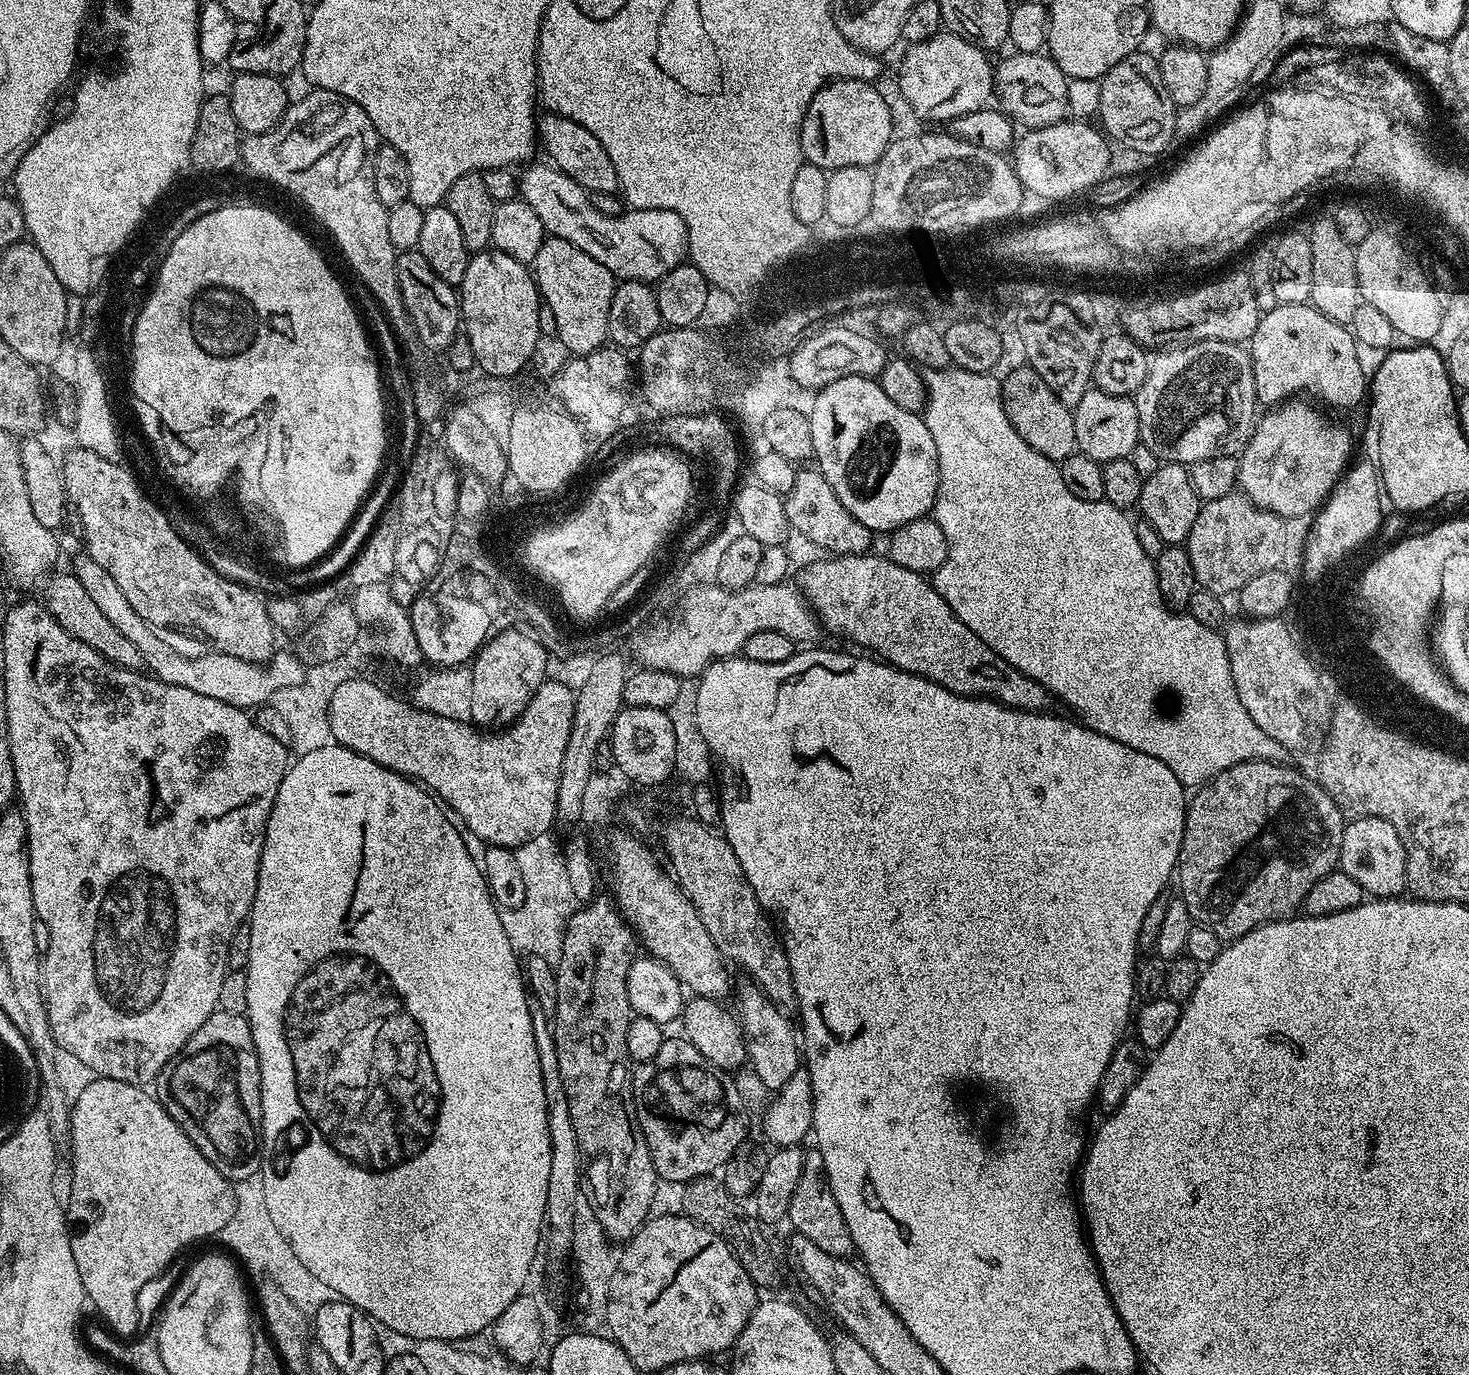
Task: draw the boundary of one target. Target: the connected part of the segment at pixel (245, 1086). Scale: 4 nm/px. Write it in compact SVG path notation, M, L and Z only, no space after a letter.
M214 1011L182 1046L182 1050L156 1075L154 1095L168 1111L170 1118L188 1135L190 1142L227 1180L239 1182L257 1175L262 1155L262 1098L260 1097L260 1067L254 1050L254 1038L247 1015Z

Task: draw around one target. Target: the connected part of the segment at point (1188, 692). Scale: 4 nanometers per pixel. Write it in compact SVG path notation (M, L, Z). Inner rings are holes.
M955 366L938 368L924 376L928 403L925 404L922 415L924 425L930 430L930 438L934 438L940 467L934 519L938 526L942 526L942 534L946 534L948 543L946 562L942 562L940 569L931 577L931 582L938 594L946 598L946 606L950 606L956 617L970 626L970 630L974 630L974 634L978 634L978 638L982 638L982 642L986 642L986 646L994 650L994 654L998 654L1010 666L1022 670L1022 674L1034 678L1034 682L1042 685L1055 699L1057 696L1066 707L1073 708L1077 712L1075 715L1087 722L1094 731L1122 742L1122 746L1130 746L1142 754L1150 754L1150 758L1158 758L1158 762L1166 762L1166 766L1174 770L1181 785L1203 786L1222 770L1242 764L1245 757L1276 756L1279 760L1285 760L1285 751L1264 736L1258 722L1254 722L1254 718L1246 714L1242 698L1238 698L1223 635L1215 628L1202 626L1202 622L1183 611L1173 611L1168 607L1159 592L1154 560L1147 556L1138 542L1133 517L1128 517L1131 515L1125 509L1114 507L1108 500L1083 500L1070 494L1070 486L1066 486L1060 473L1060 464L1046 458L1046 454L1038 454L1038 450L1034 450L1030 442L1026 442L1026 438L1022 438L1022 434L1014 430L1004 409L1004 399L1000 393L1001 381L994 377L995 375L987 372L967 372L965 368Z

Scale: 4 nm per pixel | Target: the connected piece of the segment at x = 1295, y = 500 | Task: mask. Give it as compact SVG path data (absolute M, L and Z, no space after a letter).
M1289 398L1282 404L1277 404L1275 406L1269 407L1268 412L1257 419L1251 436L1248 437L1248 444L1244 447L1243 452L1239 453L1238 459L1240 462L1240 469L1238 470L1238 488L1243 495L1247 496L1253 504L1257 504L1260 508L1265 508L1268 512L1273 512L1275 516L1281 518L1289 518L1288 516L1308 516L1311 517L1313 513L1317 511L1323 505L1324 501L1331 496L1333 488L1339 484L1341 477L1344 476L1346 469L1349 467L1350 461L1354 456L1354 444L1352 448L1352 432L1348 428L1339 428L1336 424L1331 424L1324 416L1319 416L1316 413L1317 405L1315 403L1309 402L1304 398Z

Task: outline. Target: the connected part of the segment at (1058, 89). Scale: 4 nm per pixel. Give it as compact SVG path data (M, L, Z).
M1013 51L994 68L994 92L1000 101L999 107L1017 125L1024 124L1025 129L1045 128L1057 124L1069 115L1067 104L1067 86L1069 79L1056 65L1055 60L1040 52Z

